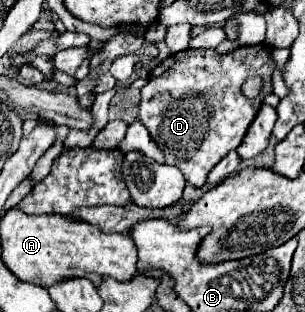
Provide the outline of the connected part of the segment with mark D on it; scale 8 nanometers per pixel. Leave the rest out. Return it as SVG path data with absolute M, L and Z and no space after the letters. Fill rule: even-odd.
M240 46L238 50L220 56L216 50L182 50L168 56L150 74L146 86L172 86L172 92L144 94L138 104L140 122L148 128L156 146L164 152L166 164L182 170L186 182L202 186L210 170L228 154L238 148L248 126L252 124L262 98L272 92L270 76L274 62L268 46ZM246 78L262 78L262 90L256 98L242 94Z

